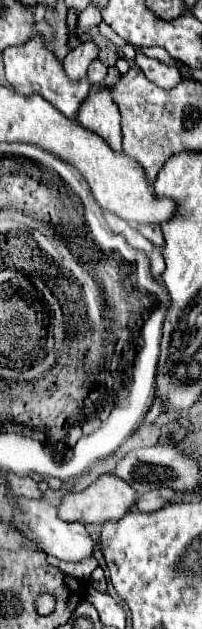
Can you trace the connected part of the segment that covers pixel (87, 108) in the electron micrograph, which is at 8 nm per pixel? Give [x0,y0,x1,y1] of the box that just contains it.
[77,84,121,152]

